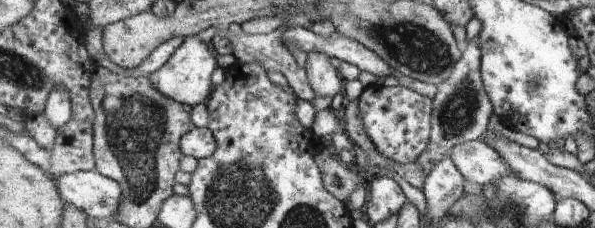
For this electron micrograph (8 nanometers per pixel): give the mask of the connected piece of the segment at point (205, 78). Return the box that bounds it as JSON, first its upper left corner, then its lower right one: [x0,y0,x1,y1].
[150,34,217,106]

